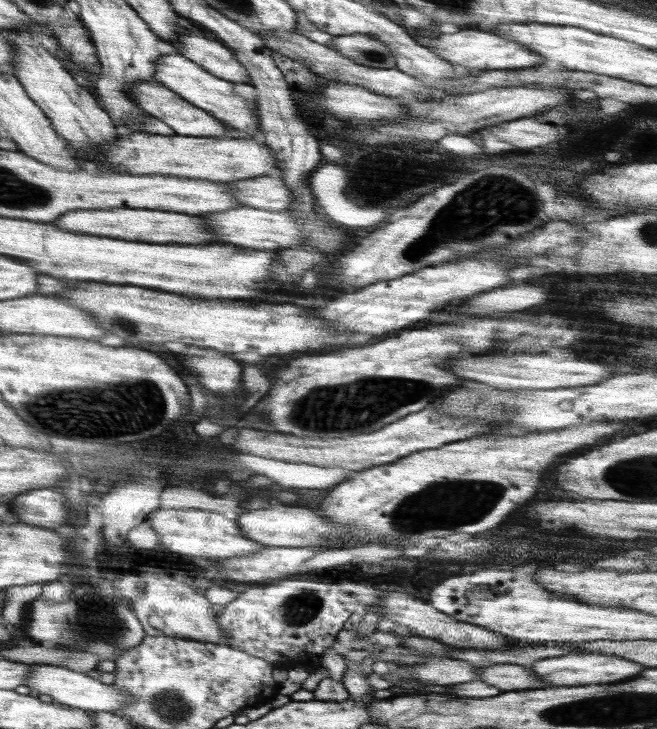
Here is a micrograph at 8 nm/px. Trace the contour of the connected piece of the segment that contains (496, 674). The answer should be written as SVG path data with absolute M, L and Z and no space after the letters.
M502 664L502 666L492 666L492 668L482 668L480 670L480 680L486 684L492 684L502 690L528 690L528 688L540 688L544 682L532 672L524 670L518 664Z

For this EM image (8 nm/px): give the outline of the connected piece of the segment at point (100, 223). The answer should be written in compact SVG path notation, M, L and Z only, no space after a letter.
M80 210L80 212L68 212L56 220L58 226L80 232L80 234L94 234L94 236L110 236L110 238L122 238L122 240L144 240L144 242L178 242L178 244L206 244L214 240L214 232L208 228L208 224L202 222L202 218L180 214L180 212L160 212L160 210Z

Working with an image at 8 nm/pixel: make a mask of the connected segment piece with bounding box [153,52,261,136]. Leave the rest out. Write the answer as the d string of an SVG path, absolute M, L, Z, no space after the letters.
M172 53L162 56L156 64L154 79L158 84L170 88L188 102L195 104L221 121L228 122L236 130L244 130L250 136L256 136L261 128L261 118L257 101L235 94L235 84L229 80L214 76L192 60L180 54Z

